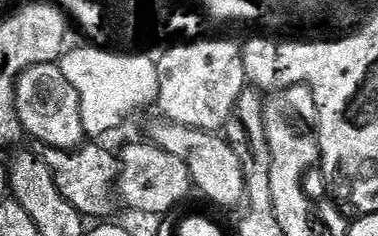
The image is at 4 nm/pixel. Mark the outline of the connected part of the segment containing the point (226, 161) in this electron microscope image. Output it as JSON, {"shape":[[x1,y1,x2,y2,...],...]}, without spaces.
{"shape":[[169,121,157,122,150,127,149,142,180,157,180,161,186,163,193,186,197,190,199,187,212,202,219,203,222,207,234,207,238,202,241,204,245,200,246,186,244,173,240,169,240,160,237,159,236,153,232,153,232,149,221,134,197,131]]}

